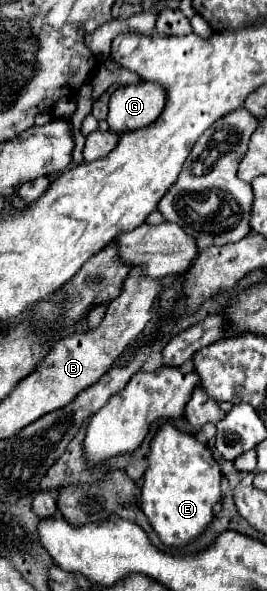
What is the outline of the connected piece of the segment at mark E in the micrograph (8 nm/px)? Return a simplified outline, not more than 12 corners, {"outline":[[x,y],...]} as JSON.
{"outline":[[165,422],[139,506],[167,546],[195,540],[221,500],[221,468]]}

